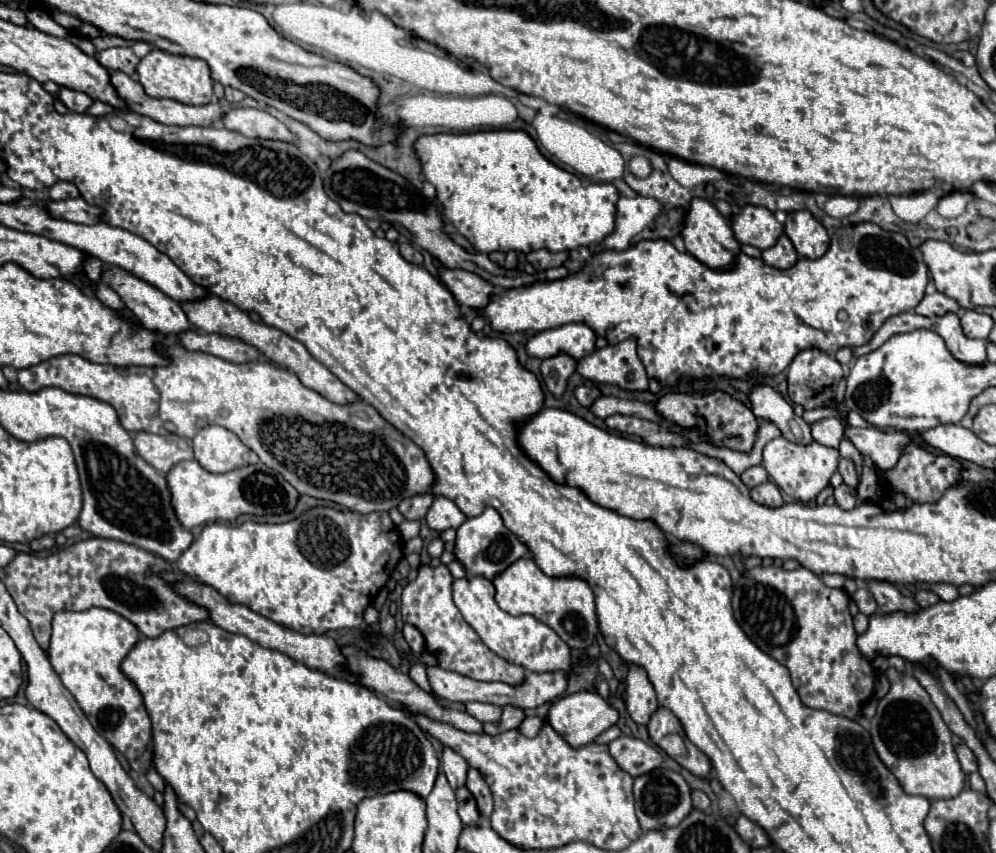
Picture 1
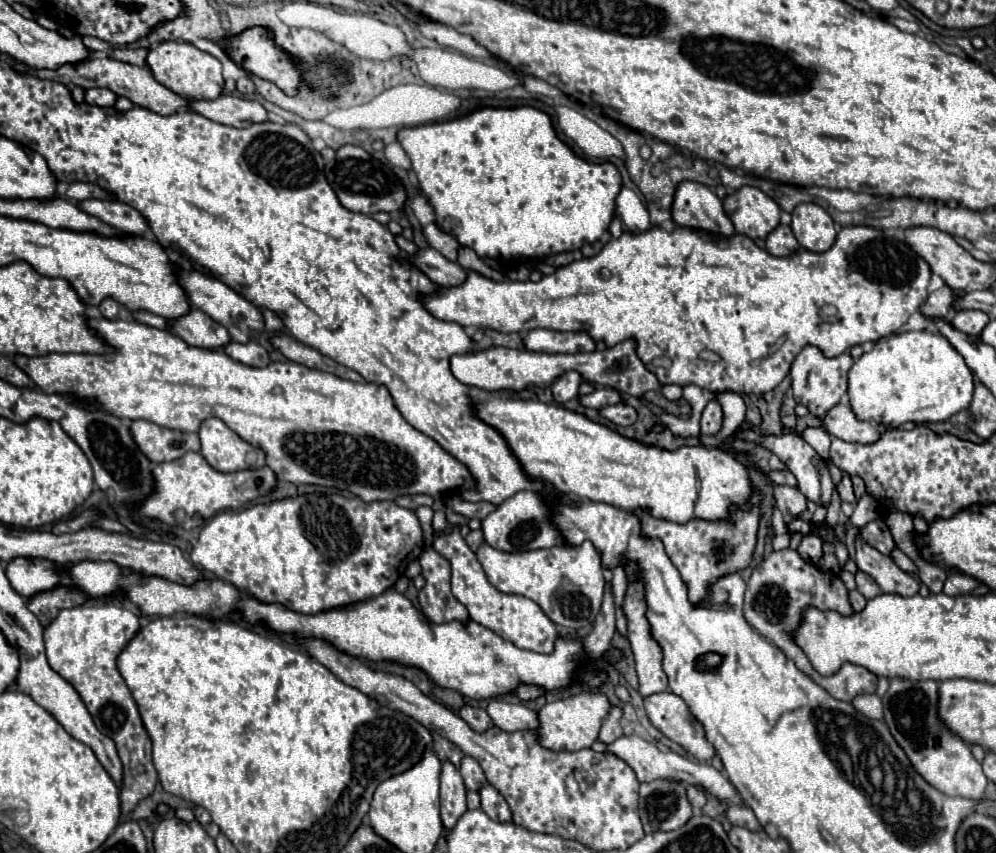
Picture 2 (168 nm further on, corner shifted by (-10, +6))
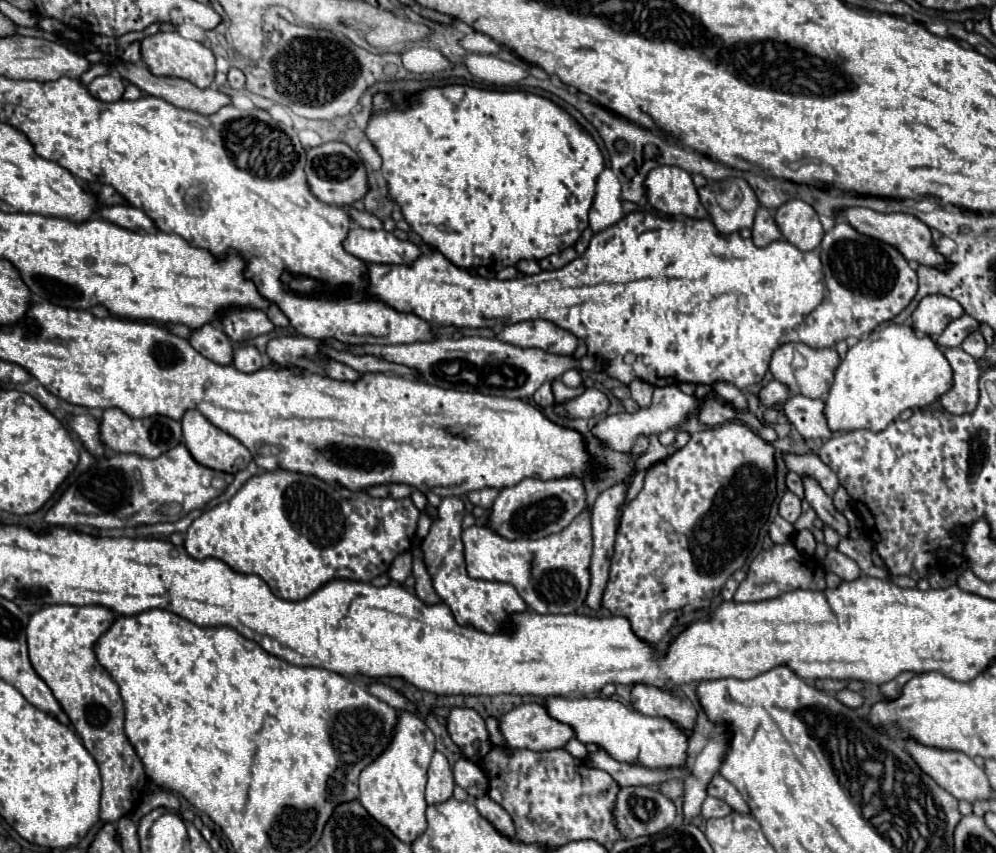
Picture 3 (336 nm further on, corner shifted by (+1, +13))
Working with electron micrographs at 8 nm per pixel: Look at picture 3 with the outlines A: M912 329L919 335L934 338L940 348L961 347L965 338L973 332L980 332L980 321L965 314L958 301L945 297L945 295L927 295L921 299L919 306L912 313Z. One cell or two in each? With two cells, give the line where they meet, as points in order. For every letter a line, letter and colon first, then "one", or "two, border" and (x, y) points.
A: two, border (965, 314), (952, 320), (934, 338)

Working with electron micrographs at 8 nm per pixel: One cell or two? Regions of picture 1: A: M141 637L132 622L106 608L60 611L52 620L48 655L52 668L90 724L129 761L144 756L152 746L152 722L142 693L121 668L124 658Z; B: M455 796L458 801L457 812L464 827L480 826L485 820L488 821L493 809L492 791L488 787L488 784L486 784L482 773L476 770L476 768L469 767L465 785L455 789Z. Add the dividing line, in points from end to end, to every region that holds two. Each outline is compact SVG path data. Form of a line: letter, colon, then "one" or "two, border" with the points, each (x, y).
A: one
B: two, border (465, 784), (465, 787), (475, 799), (484, 820)

